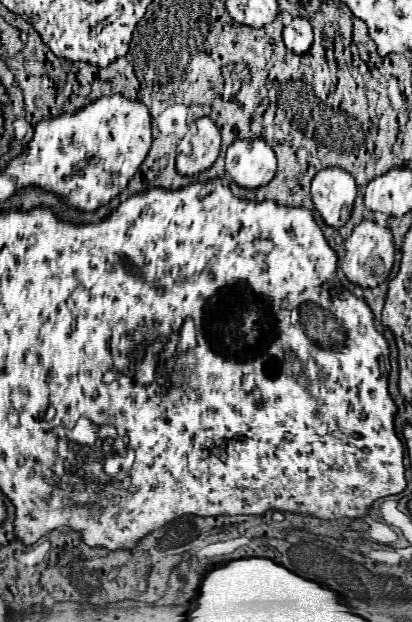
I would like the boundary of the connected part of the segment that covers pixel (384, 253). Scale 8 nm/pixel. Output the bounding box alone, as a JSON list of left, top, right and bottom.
[343,220,393,288]

